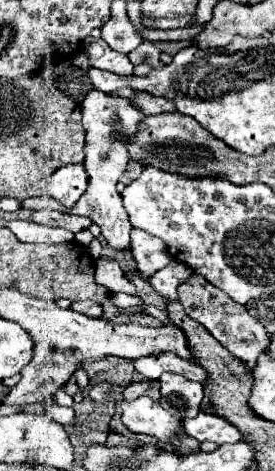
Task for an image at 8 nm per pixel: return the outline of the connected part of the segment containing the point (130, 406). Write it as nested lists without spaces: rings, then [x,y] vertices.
[[[139,397],[135,401],[123,401],[123,423],[131,433],[143,433],[155,437],[159,443],[173,443],[179,439],[181,419],[169,415],[157,401]]]

